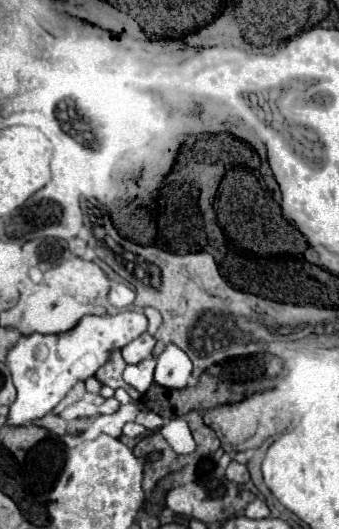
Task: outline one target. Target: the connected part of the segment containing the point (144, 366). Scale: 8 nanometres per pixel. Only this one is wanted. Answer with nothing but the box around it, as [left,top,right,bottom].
[123,357,155,393]

